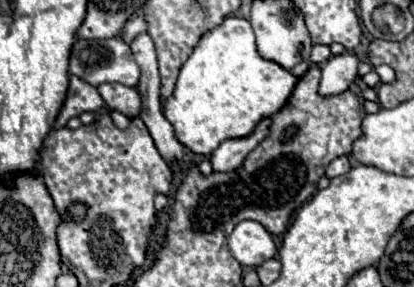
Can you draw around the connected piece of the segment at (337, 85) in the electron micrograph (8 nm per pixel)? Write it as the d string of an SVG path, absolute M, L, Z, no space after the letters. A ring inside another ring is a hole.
M354 54L332 56L322 66L322 80L318 86L320 96L336 96L348 90L358 74L358 58Z

